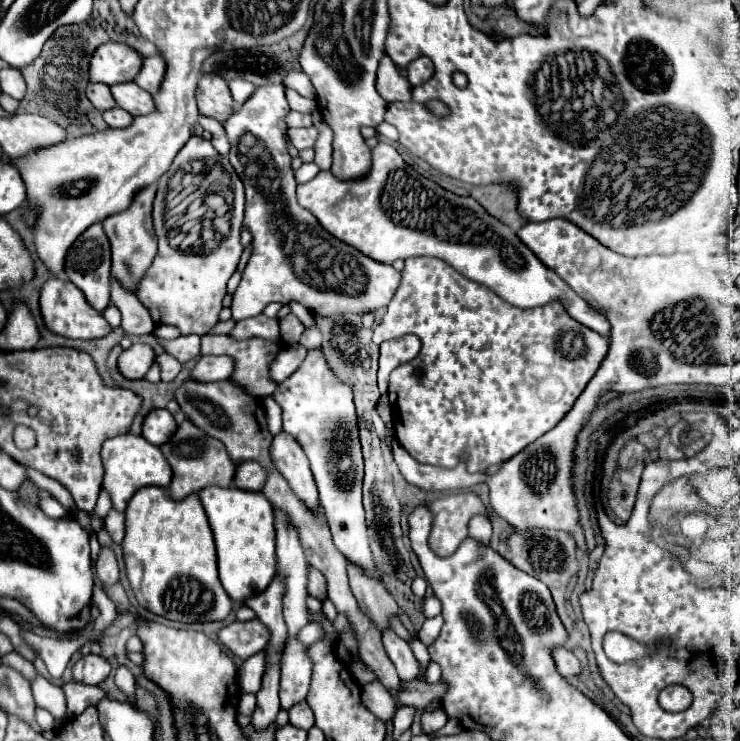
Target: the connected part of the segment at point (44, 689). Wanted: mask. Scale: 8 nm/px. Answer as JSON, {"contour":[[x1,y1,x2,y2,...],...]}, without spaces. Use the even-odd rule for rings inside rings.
{"contour":[[38,675,36,681,32,683,32,693,38,707,50,711,56,719,66,717,66,697,58,685,52,685,44,677]]}

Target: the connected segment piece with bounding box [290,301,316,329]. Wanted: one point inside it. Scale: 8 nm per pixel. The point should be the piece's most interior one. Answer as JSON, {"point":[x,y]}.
{"point":[306,318]}

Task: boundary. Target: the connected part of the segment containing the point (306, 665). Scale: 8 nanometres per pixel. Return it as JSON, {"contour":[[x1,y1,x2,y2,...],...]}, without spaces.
{"contour":[[288,637,280,673,280,707,284,711,306,699,310,687,310,669,312,663,306,649,294,637]]}

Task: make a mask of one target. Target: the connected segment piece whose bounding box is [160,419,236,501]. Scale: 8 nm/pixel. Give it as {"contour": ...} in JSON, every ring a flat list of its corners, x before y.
{"contour":[[188,419,176,429,176,433,170,437,168,443,160,447,162,455,166,457,168,465,172,467,172,483,168,485,168,495,176,501,202,491,208,485,218,485,218,487,230,487,232,485,232,475,236,467,232,467,232,461,228,459,228,453,224,451,224,445,218,439,212,439,210,435,204,435,198,427,188,423]]}

